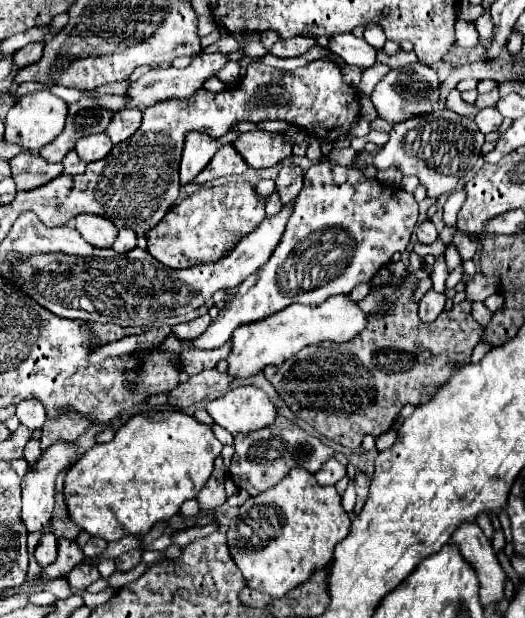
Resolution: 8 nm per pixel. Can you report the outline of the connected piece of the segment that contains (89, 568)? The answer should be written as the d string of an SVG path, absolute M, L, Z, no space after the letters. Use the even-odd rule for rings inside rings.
M82 560L82 564L78 564L70 574L68 574L68 584L74 588L74 590L84 590L86 586L90 586L92 582L100 580L102 574L98 572L96 564L92 564L92 560Z

